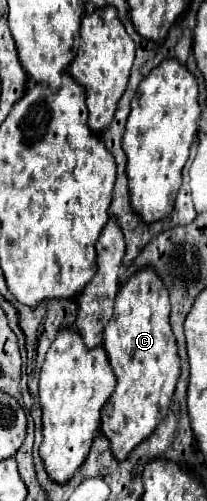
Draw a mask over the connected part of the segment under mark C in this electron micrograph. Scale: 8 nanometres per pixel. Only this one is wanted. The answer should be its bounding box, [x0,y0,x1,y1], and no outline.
[100,268,180,460]

